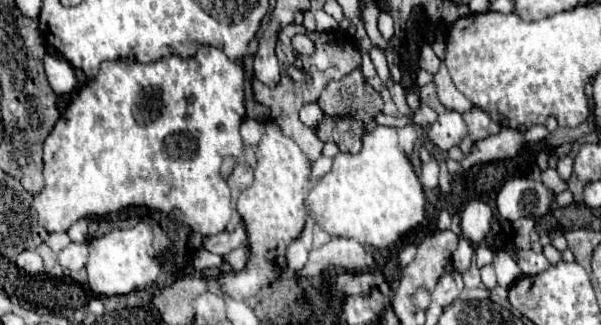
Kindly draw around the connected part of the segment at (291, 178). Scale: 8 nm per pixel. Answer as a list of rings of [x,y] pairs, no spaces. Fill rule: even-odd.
[[[269,123],[265,129],[265,139],[261,139],[257,147],[255,181],[237,197],[237,211],[243,217],[249,233],[249,261],[243,271],[239,271],[233,279],[229,279],[229,283],[225,283],[225,287],[221,287],[223,295],[243,301],[253,295],[257,287],[263,287],[277,277],[277,271],[281,271],[281,267],[287,263],[287,245],[301,235],[307,223],[307,211],[303,207],[303,201],[307,199],[315,183],[309,179],[309,175],[311,163],[305,159],[297,143],[285,137],[275,123]],[[269,249],[273,249],[273,253],[269,253]],[[265,259],[269,261],[263,263]]]

